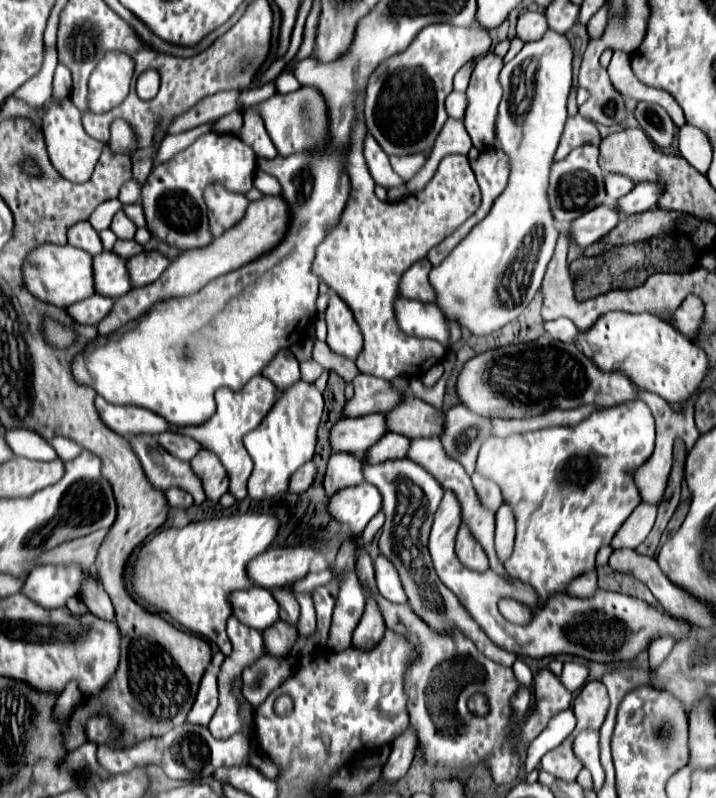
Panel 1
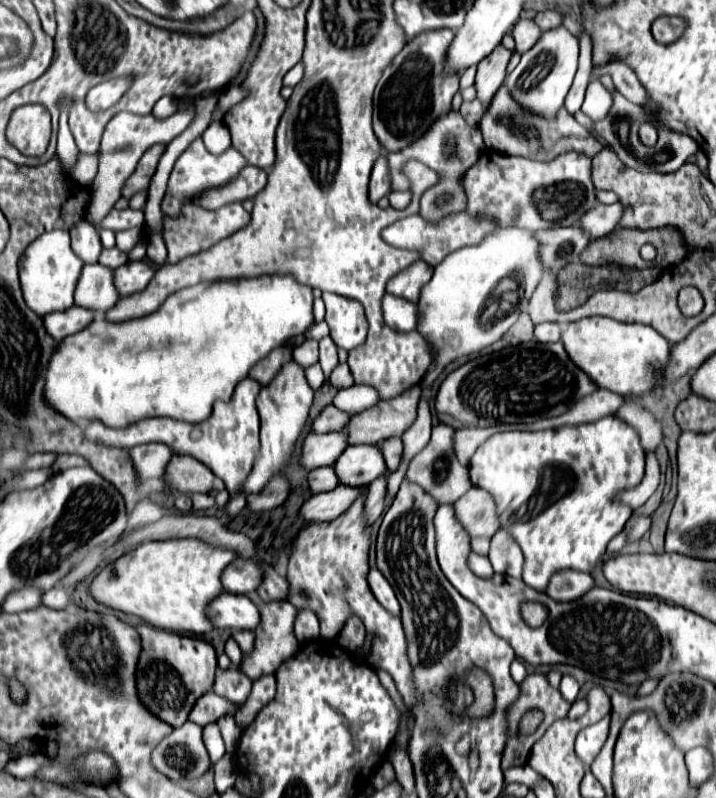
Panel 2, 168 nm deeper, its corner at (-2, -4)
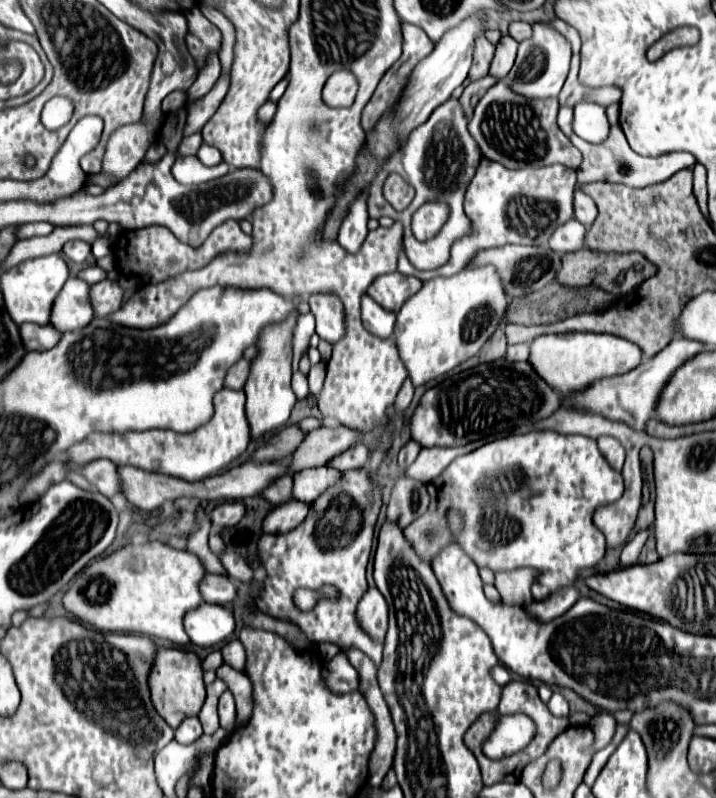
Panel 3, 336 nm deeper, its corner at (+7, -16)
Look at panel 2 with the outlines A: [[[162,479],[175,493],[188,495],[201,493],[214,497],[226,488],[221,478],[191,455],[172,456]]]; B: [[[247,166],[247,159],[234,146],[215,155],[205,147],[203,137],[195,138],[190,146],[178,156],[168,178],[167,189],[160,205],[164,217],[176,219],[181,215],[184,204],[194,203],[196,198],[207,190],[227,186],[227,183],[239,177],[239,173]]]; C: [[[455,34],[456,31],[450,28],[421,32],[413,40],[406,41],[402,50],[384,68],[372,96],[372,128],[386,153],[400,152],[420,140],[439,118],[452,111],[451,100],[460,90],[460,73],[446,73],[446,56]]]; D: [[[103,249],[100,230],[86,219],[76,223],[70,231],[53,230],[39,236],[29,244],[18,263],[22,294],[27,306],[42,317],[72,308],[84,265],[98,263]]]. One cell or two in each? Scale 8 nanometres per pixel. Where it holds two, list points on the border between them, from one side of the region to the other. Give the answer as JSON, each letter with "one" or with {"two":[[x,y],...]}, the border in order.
{"A":"one","B":"one","C":"one","D":{"two":[[70,231],[69,245],[84,264]]}}

